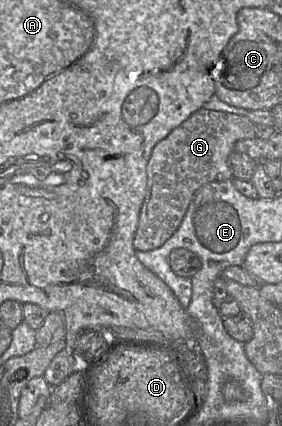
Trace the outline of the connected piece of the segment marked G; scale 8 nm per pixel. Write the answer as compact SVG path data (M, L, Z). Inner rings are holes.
M200 108L187 120L158 142L146 167L147 187L140 210L138 228L133 246L138 251L151 251L161 247L179 228L195 192L203 185L234 178L228 158L237 141L256 138L255 124L247 117L228 112Z

